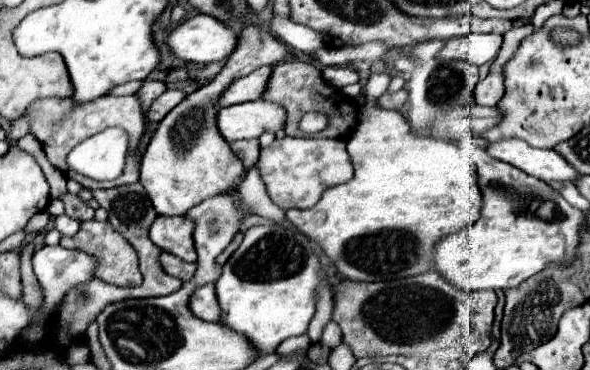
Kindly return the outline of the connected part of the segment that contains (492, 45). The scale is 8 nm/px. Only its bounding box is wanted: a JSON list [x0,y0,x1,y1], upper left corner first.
[437,34,503,66]

